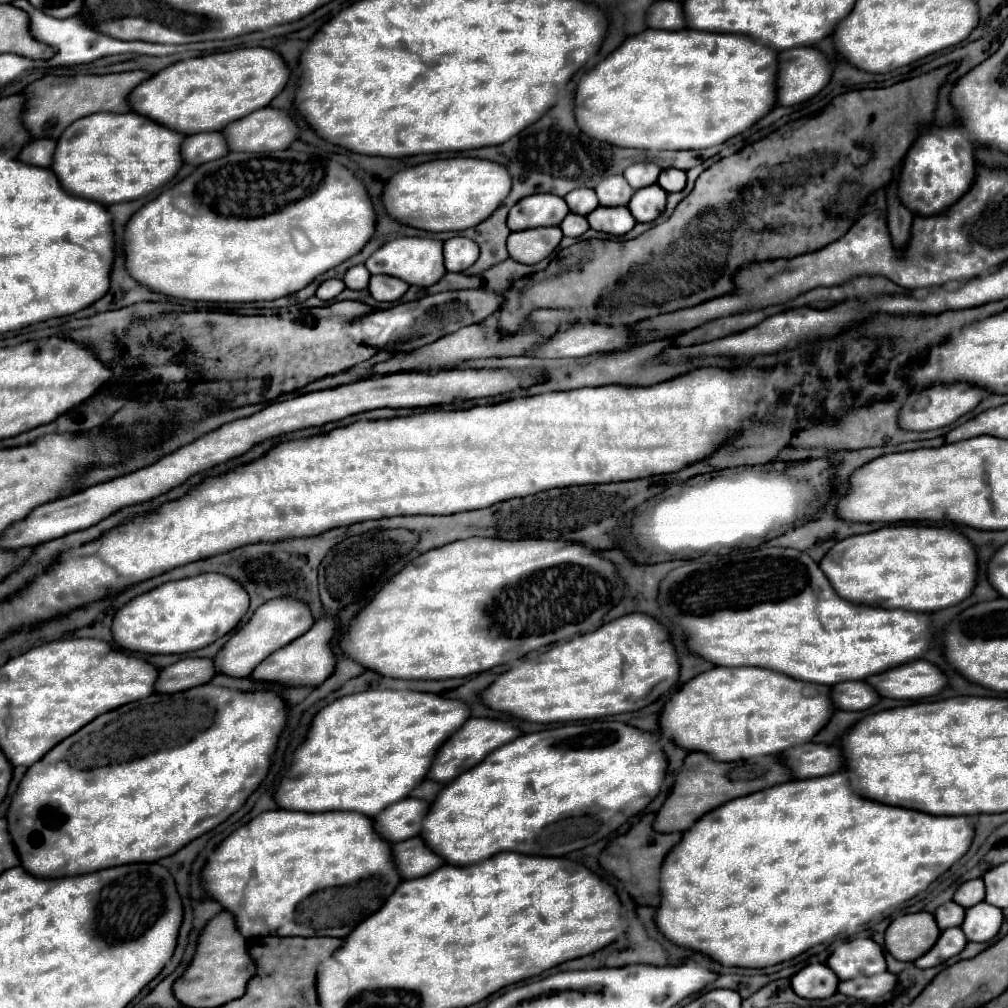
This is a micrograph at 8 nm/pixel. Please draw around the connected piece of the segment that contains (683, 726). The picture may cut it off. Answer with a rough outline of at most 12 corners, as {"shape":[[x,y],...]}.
{"shape":[[714,667],[660,723],[680,747],[740,761],[812,741],[828,685]]}

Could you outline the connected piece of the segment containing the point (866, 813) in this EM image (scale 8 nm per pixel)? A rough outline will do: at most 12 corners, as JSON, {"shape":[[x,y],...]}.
{"shape":[[846,771],[724,803],[656,925],[722,965],[848,939],[970,849]]}

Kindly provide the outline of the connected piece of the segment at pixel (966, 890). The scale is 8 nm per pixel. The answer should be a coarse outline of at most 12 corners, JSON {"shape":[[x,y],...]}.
{"shape":[[984,881],[960,885],[954,901],[964,909],[984,901]]}

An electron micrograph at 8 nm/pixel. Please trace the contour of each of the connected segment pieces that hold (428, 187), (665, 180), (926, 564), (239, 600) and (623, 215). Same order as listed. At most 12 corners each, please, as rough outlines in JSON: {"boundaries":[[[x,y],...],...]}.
{"boundaries":[[[434,159],[398,171],[384,207],[424,231],[464,231],[510,193],[500,163]],[[664,169],[658,185],[668,193],[682,191],[686,173],[680,169]],[[898,525],[820,567],[848,601],[932,613],[972,595],[974,543]],[[228,575],[168,581],[116,611],[126,651],[190,653],[230,633]],[[598,207],[592,229],[624,235],[636,225],[628,207]]]}

